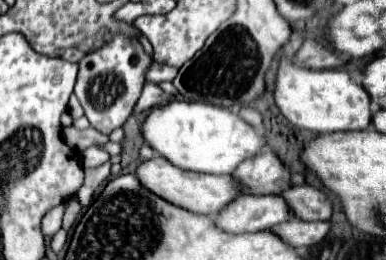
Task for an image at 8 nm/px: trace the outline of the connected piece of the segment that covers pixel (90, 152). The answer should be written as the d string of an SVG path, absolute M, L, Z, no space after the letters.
M89 147L81 153L81 163L85 169L91 169L93 165L99 167L103 165L105 161L110 160L110 155L105 151L105 149L100 149L99 147Z

